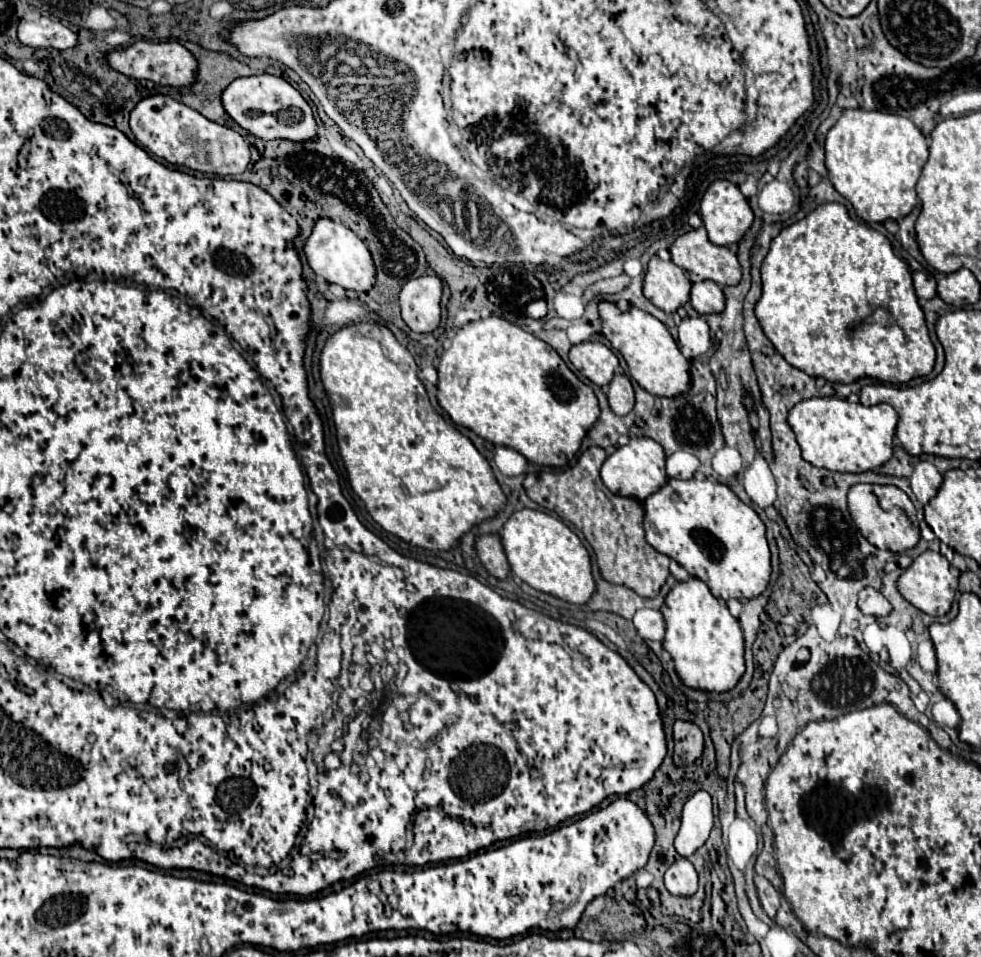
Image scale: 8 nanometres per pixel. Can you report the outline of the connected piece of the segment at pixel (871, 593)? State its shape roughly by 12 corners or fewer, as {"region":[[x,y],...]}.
{"region":[[864,588],[858,608],[864,614],[886,616],[890,602],[874,588]]}

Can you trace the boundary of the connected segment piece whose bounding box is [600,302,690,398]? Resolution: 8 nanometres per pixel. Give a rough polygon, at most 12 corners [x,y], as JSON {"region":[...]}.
{"region":[[600,302],[604,336],[646,392],[690,390],[690,362],[660,320]]}

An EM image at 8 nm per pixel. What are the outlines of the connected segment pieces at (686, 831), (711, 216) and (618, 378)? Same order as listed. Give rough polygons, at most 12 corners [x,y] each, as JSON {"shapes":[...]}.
{"shapes":[[[710,794],[686,801],[677,853],[690,858],[708,840],[714,814]],[[716,180],[700,204],[708,238],[734,246],[754,222],[740,188]],[[616,374],[608,386],[614,414],[626,416],[634,408],[630,378]]]}

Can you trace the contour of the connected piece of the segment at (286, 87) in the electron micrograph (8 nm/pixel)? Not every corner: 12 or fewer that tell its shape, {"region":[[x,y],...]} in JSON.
{"region":[[274,74],[236,78],[224,110],[266,140],[310,142],[316,118]]}

